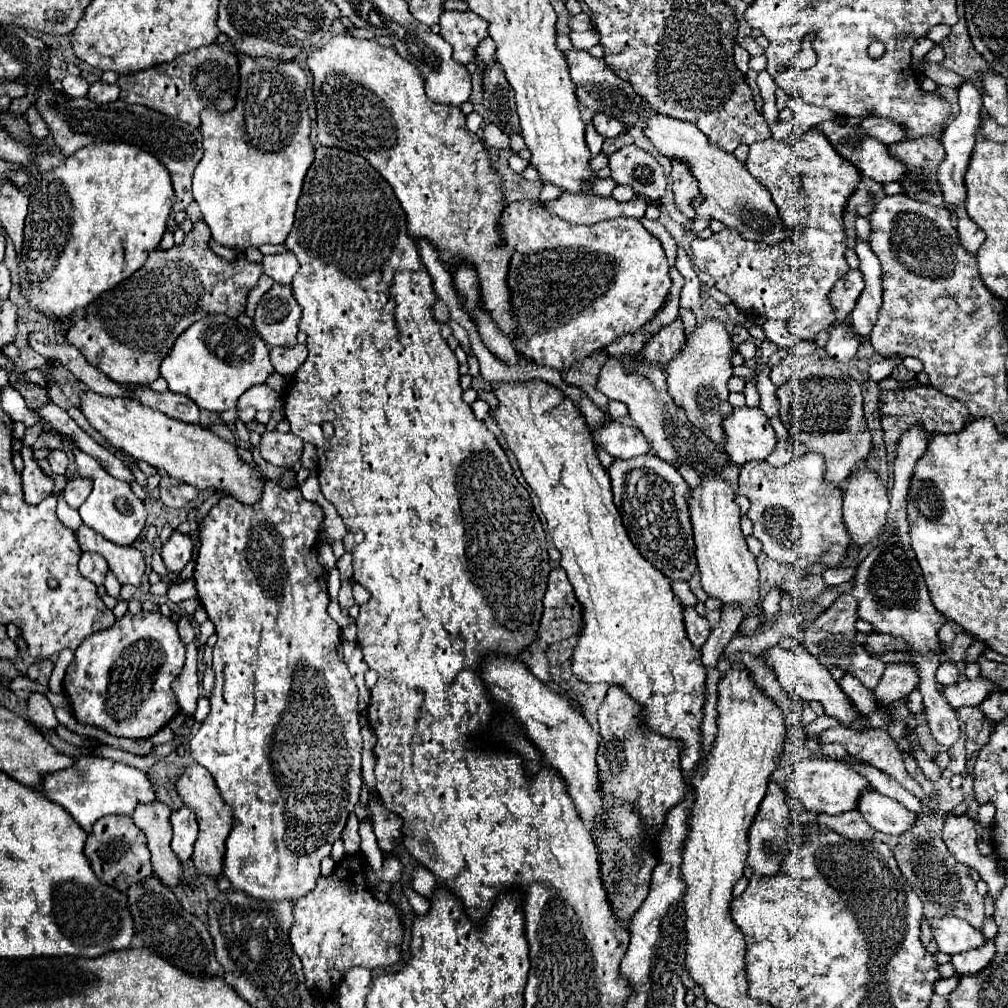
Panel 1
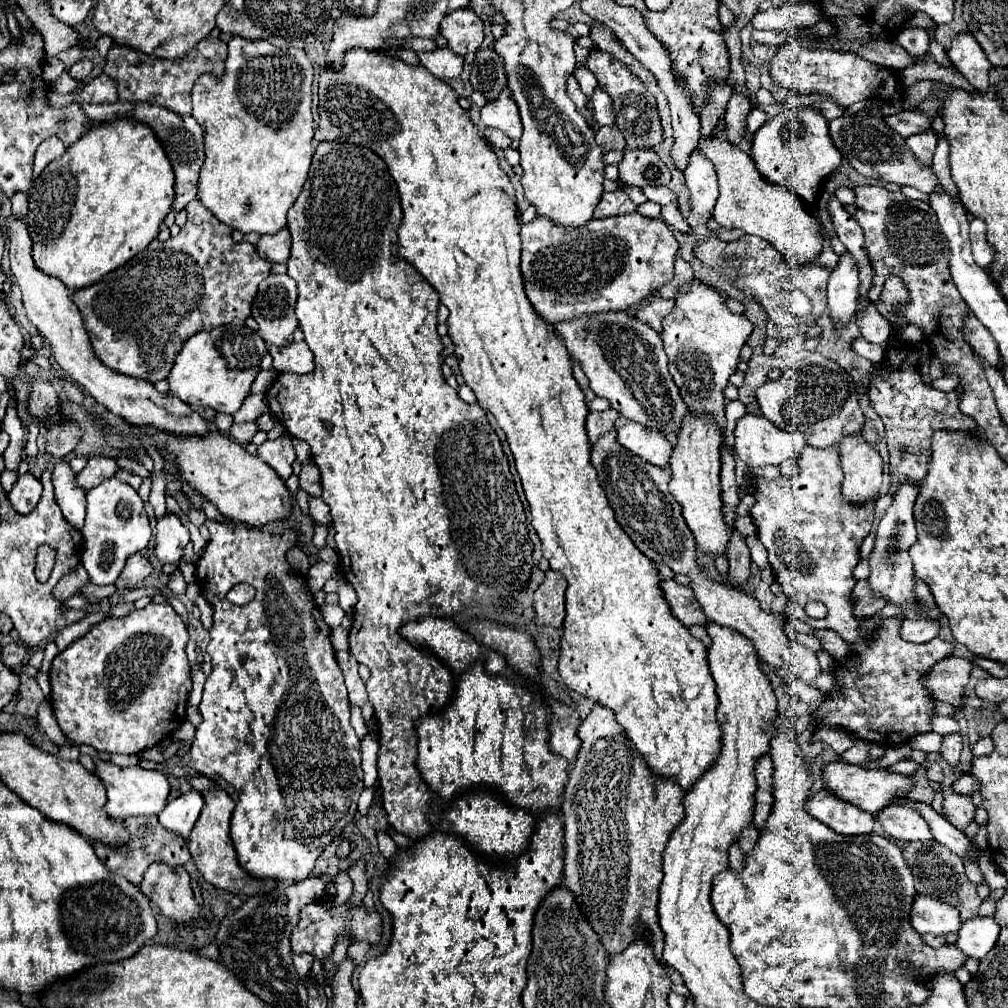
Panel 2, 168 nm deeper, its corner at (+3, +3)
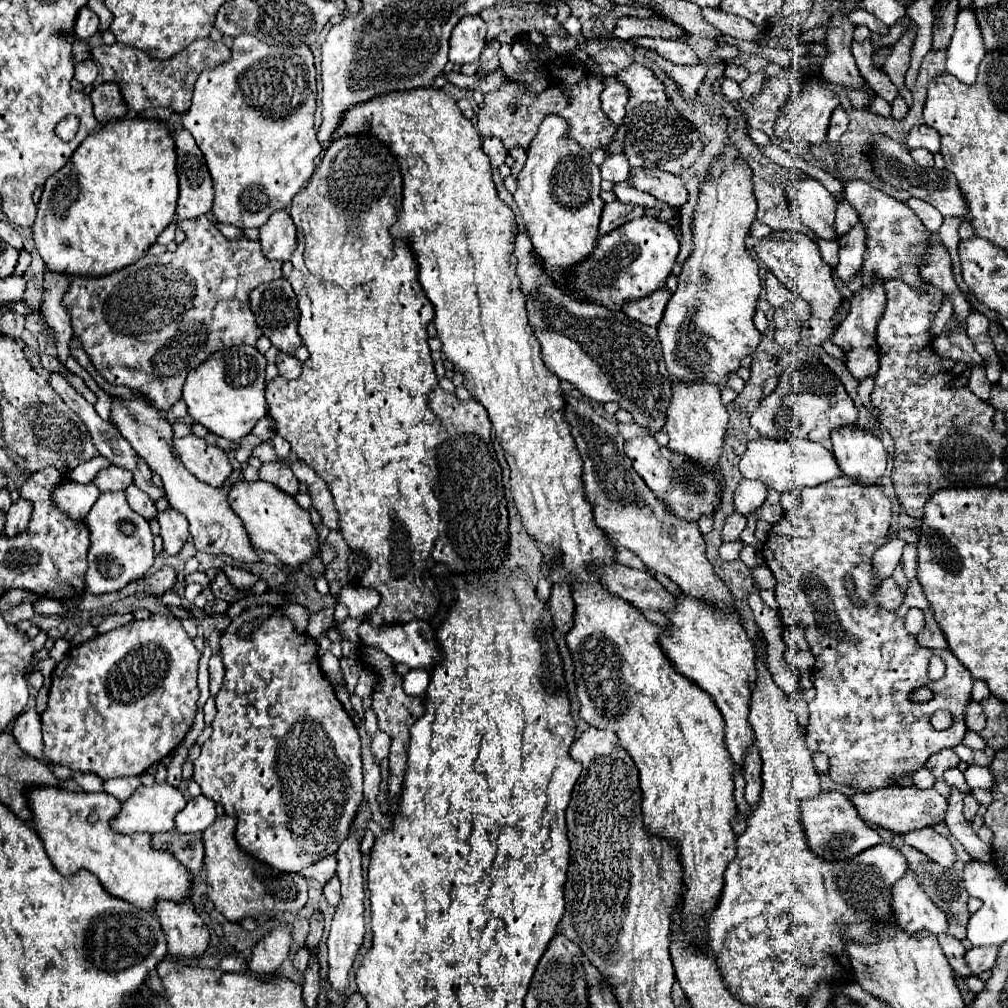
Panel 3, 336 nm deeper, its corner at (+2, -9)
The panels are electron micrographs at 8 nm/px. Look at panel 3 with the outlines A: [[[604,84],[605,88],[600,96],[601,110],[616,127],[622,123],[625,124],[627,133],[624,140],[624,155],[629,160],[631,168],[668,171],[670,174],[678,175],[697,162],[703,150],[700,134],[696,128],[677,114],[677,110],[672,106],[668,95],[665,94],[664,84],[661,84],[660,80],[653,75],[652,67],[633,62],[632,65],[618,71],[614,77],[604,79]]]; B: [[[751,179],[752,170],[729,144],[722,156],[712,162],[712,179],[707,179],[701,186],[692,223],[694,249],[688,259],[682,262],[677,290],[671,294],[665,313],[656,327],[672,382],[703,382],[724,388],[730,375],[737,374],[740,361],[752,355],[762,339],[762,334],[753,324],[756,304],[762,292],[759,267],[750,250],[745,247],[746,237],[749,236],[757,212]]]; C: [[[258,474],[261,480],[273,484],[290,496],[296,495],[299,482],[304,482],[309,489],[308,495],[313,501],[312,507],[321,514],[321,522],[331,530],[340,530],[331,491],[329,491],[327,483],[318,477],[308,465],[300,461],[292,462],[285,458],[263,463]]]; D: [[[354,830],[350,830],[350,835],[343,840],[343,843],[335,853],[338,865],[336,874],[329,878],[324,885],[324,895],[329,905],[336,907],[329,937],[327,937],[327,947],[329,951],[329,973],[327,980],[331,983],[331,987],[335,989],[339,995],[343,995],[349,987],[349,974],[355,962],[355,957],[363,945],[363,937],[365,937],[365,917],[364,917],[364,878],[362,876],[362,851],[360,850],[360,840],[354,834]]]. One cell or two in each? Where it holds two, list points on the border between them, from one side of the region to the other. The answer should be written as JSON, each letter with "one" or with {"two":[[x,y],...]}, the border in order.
{"A":{"two":[[613,77],[624,86],[627,92],[624,122]]},"B":"one","C":{"two":[[282,461],[290,467],[292,473],[300,481]]},"D":{"two":[[336,873],[340,882],[340,899],[336,904],[336,908]]}}

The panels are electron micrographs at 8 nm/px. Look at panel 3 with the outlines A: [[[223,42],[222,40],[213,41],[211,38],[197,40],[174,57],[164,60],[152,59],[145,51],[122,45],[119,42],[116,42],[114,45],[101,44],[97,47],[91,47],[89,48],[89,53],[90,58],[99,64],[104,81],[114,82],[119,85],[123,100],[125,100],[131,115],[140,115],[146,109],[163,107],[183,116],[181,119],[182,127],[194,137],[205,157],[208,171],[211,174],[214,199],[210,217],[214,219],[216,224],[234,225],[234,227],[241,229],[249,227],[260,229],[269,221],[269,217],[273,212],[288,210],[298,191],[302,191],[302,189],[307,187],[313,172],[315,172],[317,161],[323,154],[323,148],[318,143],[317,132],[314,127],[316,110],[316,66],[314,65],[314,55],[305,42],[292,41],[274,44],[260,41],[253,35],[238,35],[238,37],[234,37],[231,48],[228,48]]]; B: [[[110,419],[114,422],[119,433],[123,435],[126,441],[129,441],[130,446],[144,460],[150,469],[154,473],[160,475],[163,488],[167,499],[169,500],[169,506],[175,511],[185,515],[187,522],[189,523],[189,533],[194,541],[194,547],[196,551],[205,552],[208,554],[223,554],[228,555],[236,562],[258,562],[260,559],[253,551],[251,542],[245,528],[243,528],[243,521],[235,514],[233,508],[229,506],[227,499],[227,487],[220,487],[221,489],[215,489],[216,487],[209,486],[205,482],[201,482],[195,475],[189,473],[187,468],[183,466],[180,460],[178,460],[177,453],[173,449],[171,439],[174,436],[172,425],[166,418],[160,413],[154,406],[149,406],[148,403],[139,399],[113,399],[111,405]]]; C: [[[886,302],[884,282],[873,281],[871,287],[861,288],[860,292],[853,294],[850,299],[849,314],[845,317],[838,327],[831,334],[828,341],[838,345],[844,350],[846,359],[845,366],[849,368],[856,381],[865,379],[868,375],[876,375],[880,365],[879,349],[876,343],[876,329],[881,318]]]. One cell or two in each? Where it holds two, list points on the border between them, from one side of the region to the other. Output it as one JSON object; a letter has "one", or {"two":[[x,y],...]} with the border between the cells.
{"A":{"two":[[230,48],[228,61],[206,68],[196,77],[190,105],[183,115]]},"B":"one","C":"one"}

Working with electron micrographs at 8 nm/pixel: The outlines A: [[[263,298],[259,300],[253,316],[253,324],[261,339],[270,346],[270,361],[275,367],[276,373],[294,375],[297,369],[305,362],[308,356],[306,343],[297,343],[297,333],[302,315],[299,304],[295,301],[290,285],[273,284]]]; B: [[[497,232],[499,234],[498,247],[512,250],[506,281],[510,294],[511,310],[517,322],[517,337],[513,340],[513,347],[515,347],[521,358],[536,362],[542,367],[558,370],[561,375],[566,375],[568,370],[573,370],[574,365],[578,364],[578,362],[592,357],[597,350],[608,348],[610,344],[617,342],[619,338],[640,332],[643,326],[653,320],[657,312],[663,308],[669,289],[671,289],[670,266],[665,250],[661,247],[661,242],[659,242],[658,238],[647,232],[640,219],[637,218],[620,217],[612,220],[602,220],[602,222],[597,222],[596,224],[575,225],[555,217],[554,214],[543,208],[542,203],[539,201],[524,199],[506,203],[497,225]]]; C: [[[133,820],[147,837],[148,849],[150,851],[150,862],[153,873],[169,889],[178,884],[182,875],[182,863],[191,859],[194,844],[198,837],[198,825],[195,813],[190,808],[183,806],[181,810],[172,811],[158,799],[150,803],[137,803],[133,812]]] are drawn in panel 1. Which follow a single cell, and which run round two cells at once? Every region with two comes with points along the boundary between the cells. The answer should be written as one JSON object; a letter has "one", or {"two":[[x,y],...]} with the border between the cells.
{"A":{"two":[[298,343],[292,346],[275,345],[270,347]]},"B":"one","C":{"two":[[172,811],[169,817],[171,824],[169,845],[181,863]]}}

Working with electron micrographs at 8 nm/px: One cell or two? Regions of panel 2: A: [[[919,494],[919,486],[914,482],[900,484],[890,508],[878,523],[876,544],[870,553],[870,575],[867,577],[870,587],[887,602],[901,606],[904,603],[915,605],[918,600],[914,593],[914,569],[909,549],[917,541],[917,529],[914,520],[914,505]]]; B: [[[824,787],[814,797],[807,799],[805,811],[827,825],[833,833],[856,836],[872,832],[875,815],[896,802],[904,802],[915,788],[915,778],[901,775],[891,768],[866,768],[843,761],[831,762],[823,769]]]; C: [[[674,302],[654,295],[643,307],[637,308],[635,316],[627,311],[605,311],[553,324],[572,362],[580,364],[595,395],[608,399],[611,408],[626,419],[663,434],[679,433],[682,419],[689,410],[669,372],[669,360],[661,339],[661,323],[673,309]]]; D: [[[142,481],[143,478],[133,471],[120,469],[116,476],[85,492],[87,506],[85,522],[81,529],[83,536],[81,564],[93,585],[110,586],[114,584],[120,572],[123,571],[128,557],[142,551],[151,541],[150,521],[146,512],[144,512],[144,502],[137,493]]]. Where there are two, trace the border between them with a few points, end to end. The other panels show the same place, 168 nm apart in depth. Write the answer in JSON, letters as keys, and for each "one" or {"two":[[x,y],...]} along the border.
{"A":"one","B":{"two":[[824,789],[829,789],[839,798],[847,800],[874,815]]},"C":{"two":[[634,316],[637,316],[660,333]]},"D":{"two":[[114,476],[124,480],[136,491]]}}

